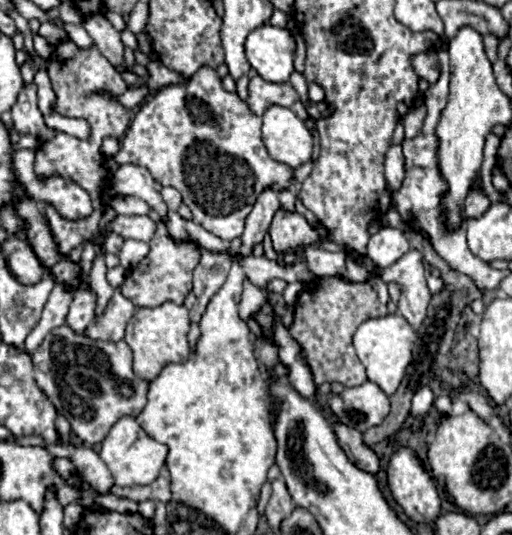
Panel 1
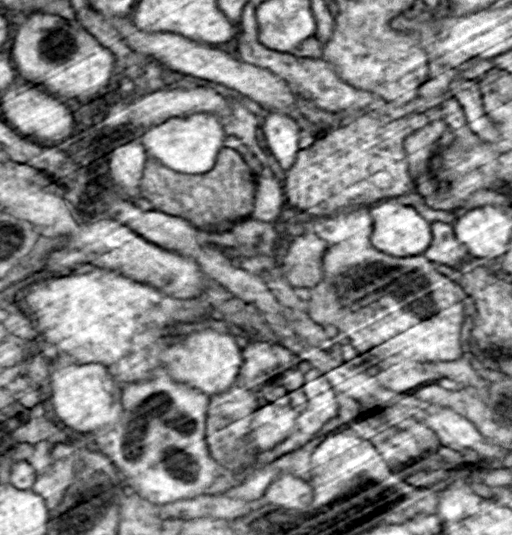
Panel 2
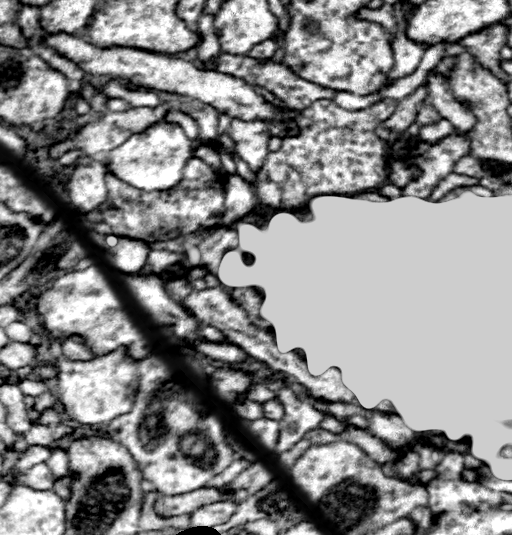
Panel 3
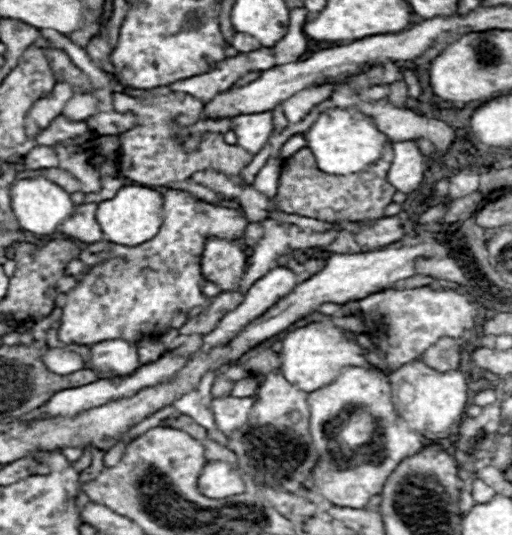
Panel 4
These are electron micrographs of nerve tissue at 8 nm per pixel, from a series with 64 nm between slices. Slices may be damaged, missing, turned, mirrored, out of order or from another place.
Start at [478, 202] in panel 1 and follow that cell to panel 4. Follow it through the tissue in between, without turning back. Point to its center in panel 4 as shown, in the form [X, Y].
[244, 43]

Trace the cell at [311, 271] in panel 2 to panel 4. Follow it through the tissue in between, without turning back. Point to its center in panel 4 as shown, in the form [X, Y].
[222, 263]

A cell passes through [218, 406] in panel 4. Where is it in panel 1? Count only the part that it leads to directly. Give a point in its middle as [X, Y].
[79, 315]

